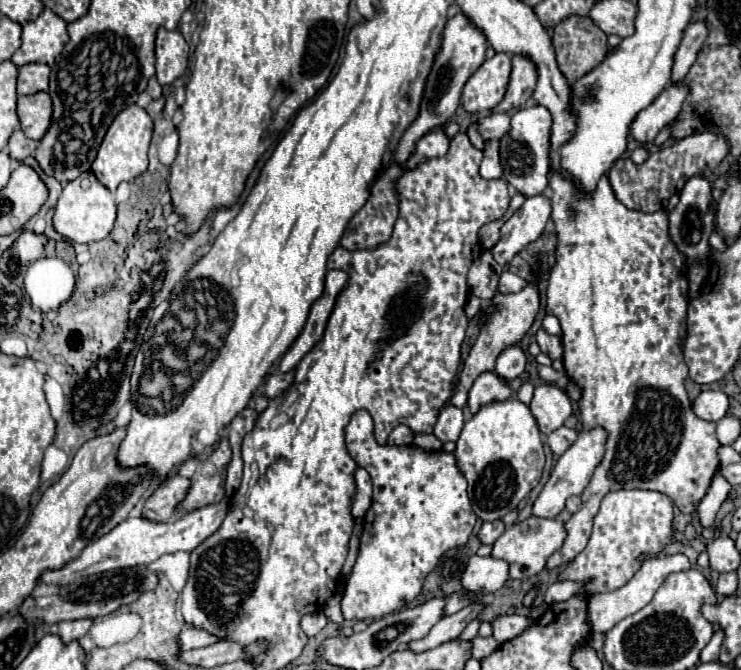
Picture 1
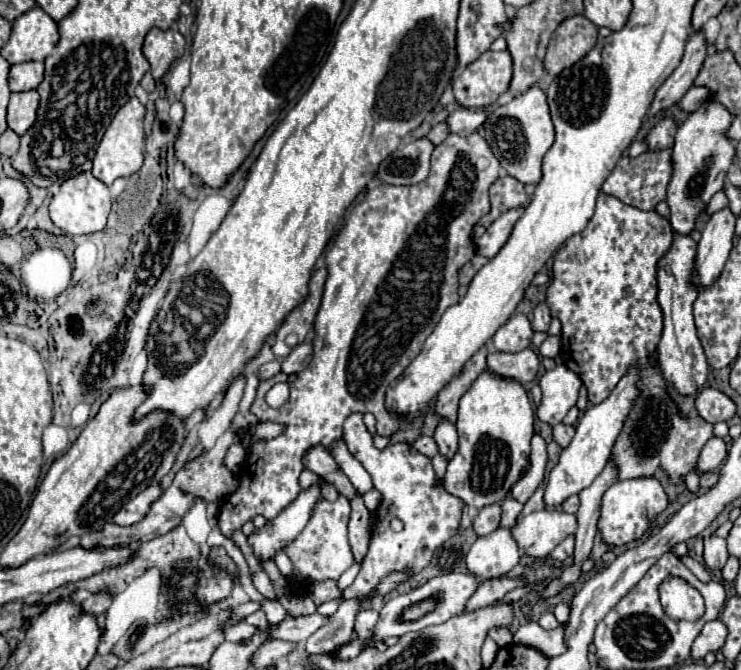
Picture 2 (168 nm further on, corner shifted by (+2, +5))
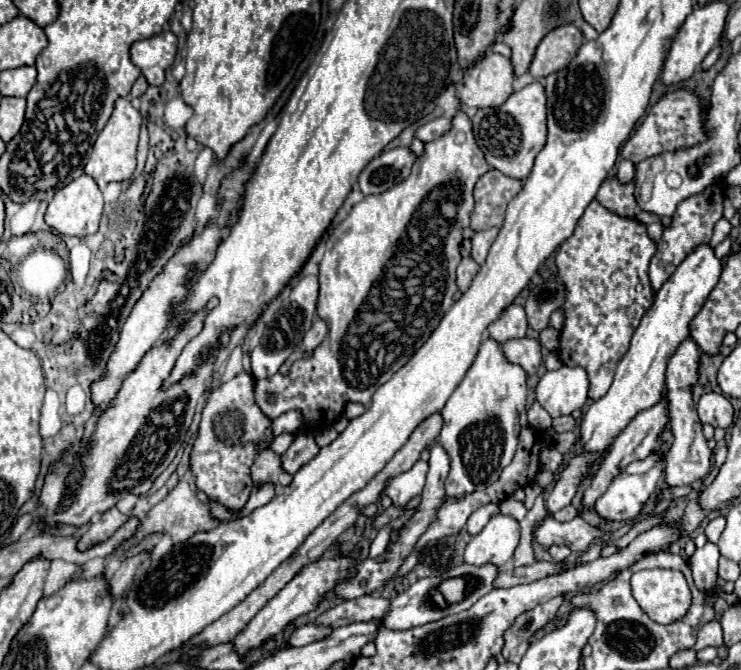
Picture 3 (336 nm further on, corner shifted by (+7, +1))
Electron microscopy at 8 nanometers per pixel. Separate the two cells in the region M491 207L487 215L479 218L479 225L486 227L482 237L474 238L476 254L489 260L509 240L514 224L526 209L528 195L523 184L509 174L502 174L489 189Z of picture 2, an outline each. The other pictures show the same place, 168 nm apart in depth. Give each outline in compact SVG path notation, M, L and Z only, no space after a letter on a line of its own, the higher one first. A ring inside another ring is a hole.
M502 174L500 179L491 185L489 197L491 202L489 213L480 217L478 222L486 228L505 212L524 206L528 201L523 184L509 174Z
M526 205L505 212L486 228L482 237L474 238L476 254L488 257L489 260L497 255L509 240L515 222L522 217L525 209Z

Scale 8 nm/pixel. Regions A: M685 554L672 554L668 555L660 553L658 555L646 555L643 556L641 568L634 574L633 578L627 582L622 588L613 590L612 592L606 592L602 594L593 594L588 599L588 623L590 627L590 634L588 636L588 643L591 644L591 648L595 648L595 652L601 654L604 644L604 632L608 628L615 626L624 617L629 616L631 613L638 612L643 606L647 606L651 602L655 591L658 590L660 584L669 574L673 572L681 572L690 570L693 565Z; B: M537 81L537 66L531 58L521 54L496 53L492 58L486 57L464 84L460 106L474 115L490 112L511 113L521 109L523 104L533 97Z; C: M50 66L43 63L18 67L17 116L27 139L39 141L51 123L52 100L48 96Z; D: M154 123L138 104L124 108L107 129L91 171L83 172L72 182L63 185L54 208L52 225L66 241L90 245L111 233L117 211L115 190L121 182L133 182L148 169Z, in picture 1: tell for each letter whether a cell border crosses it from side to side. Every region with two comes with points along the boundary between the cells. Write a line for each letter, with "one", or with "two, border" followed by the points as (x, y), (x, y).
A: one
B: two, border (512, 55), (511, 70), (504, 95), (490, 111)
C: two, border (47, 91), (36, 91), (18, 97)
D: two, border (91, 170), (101, 182), (113, 193)

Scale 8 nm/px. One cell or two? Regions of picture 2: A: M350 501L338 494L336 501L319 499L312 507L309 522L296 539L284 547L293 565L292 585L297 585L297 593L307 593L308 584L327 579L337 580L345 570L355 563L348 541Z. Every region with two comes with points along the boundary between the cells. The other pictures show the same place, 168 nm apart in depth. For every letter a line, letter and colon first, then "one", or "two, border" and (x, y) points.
A: one

